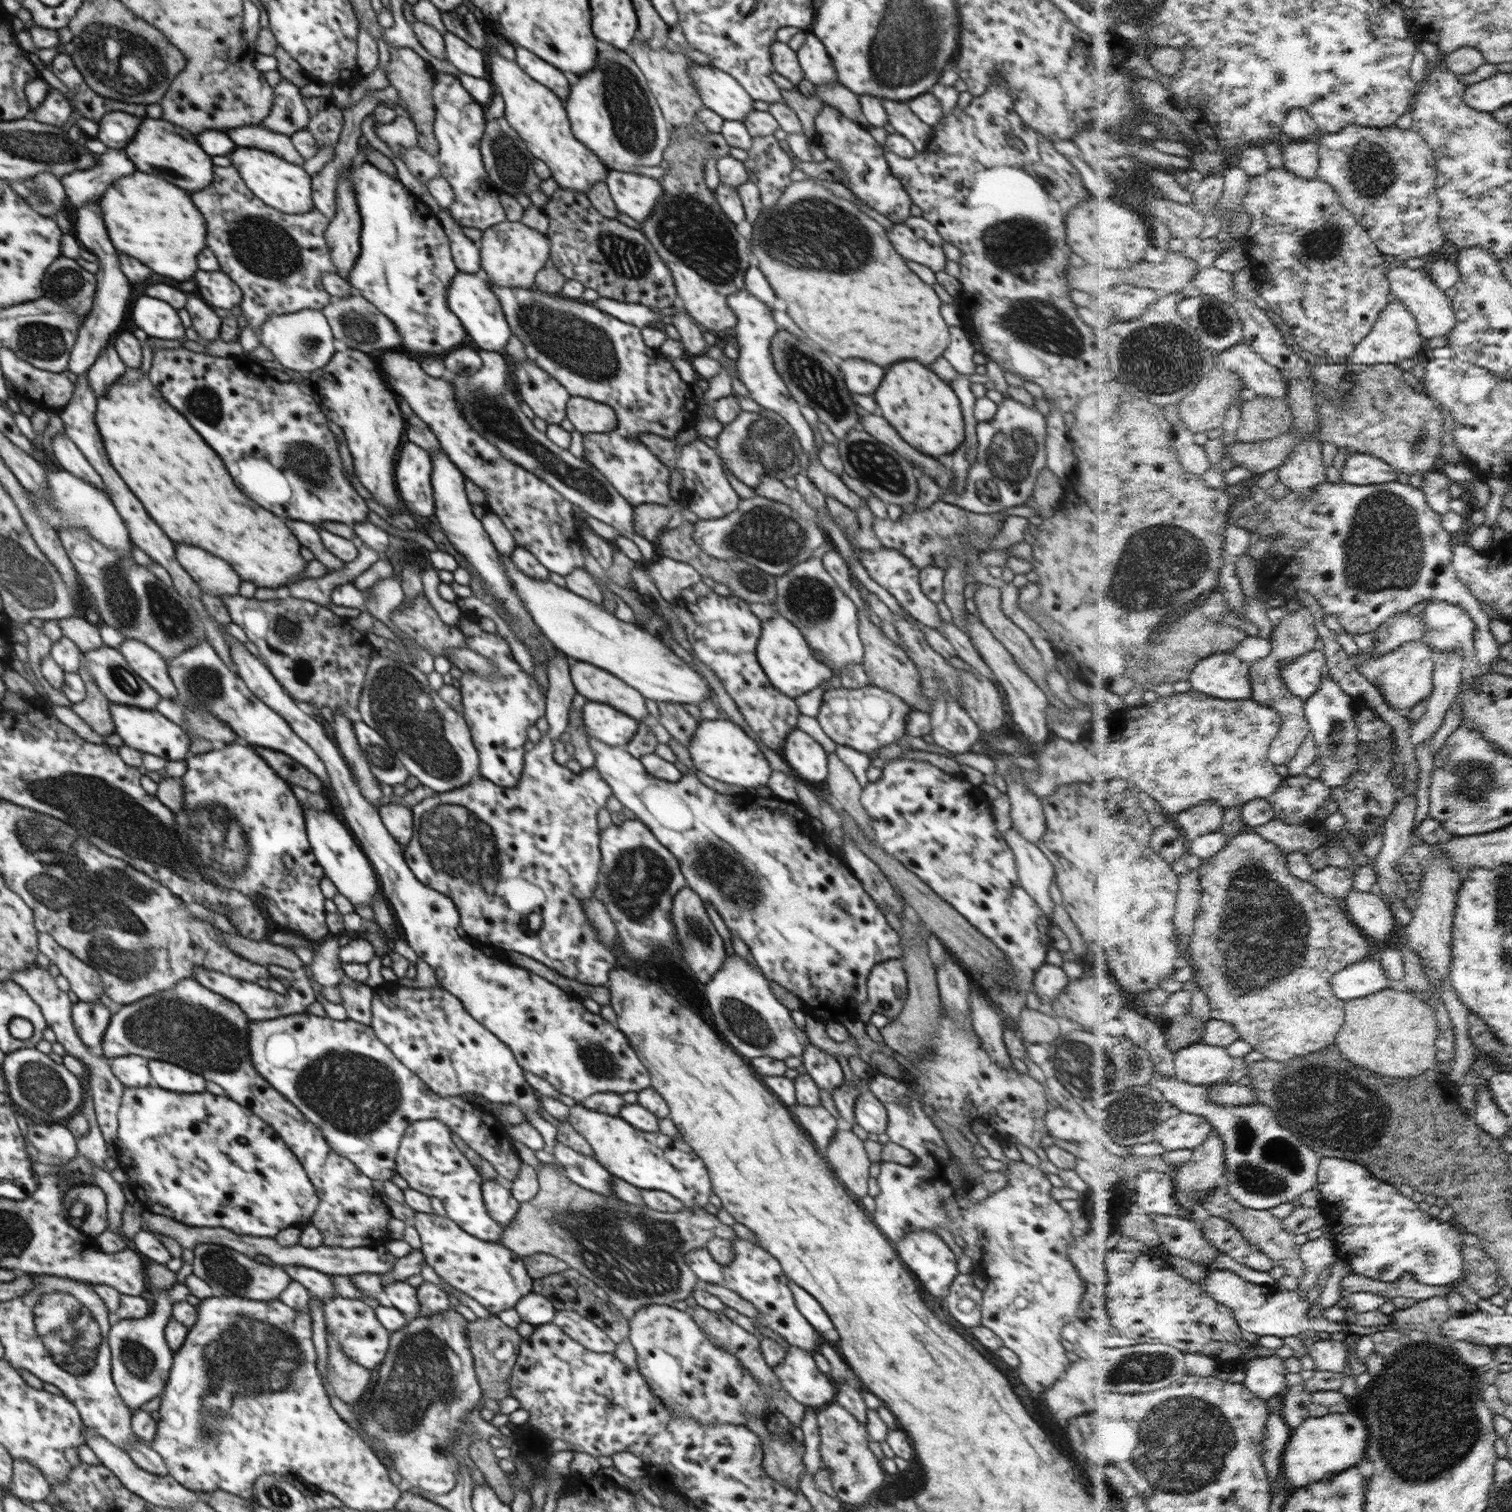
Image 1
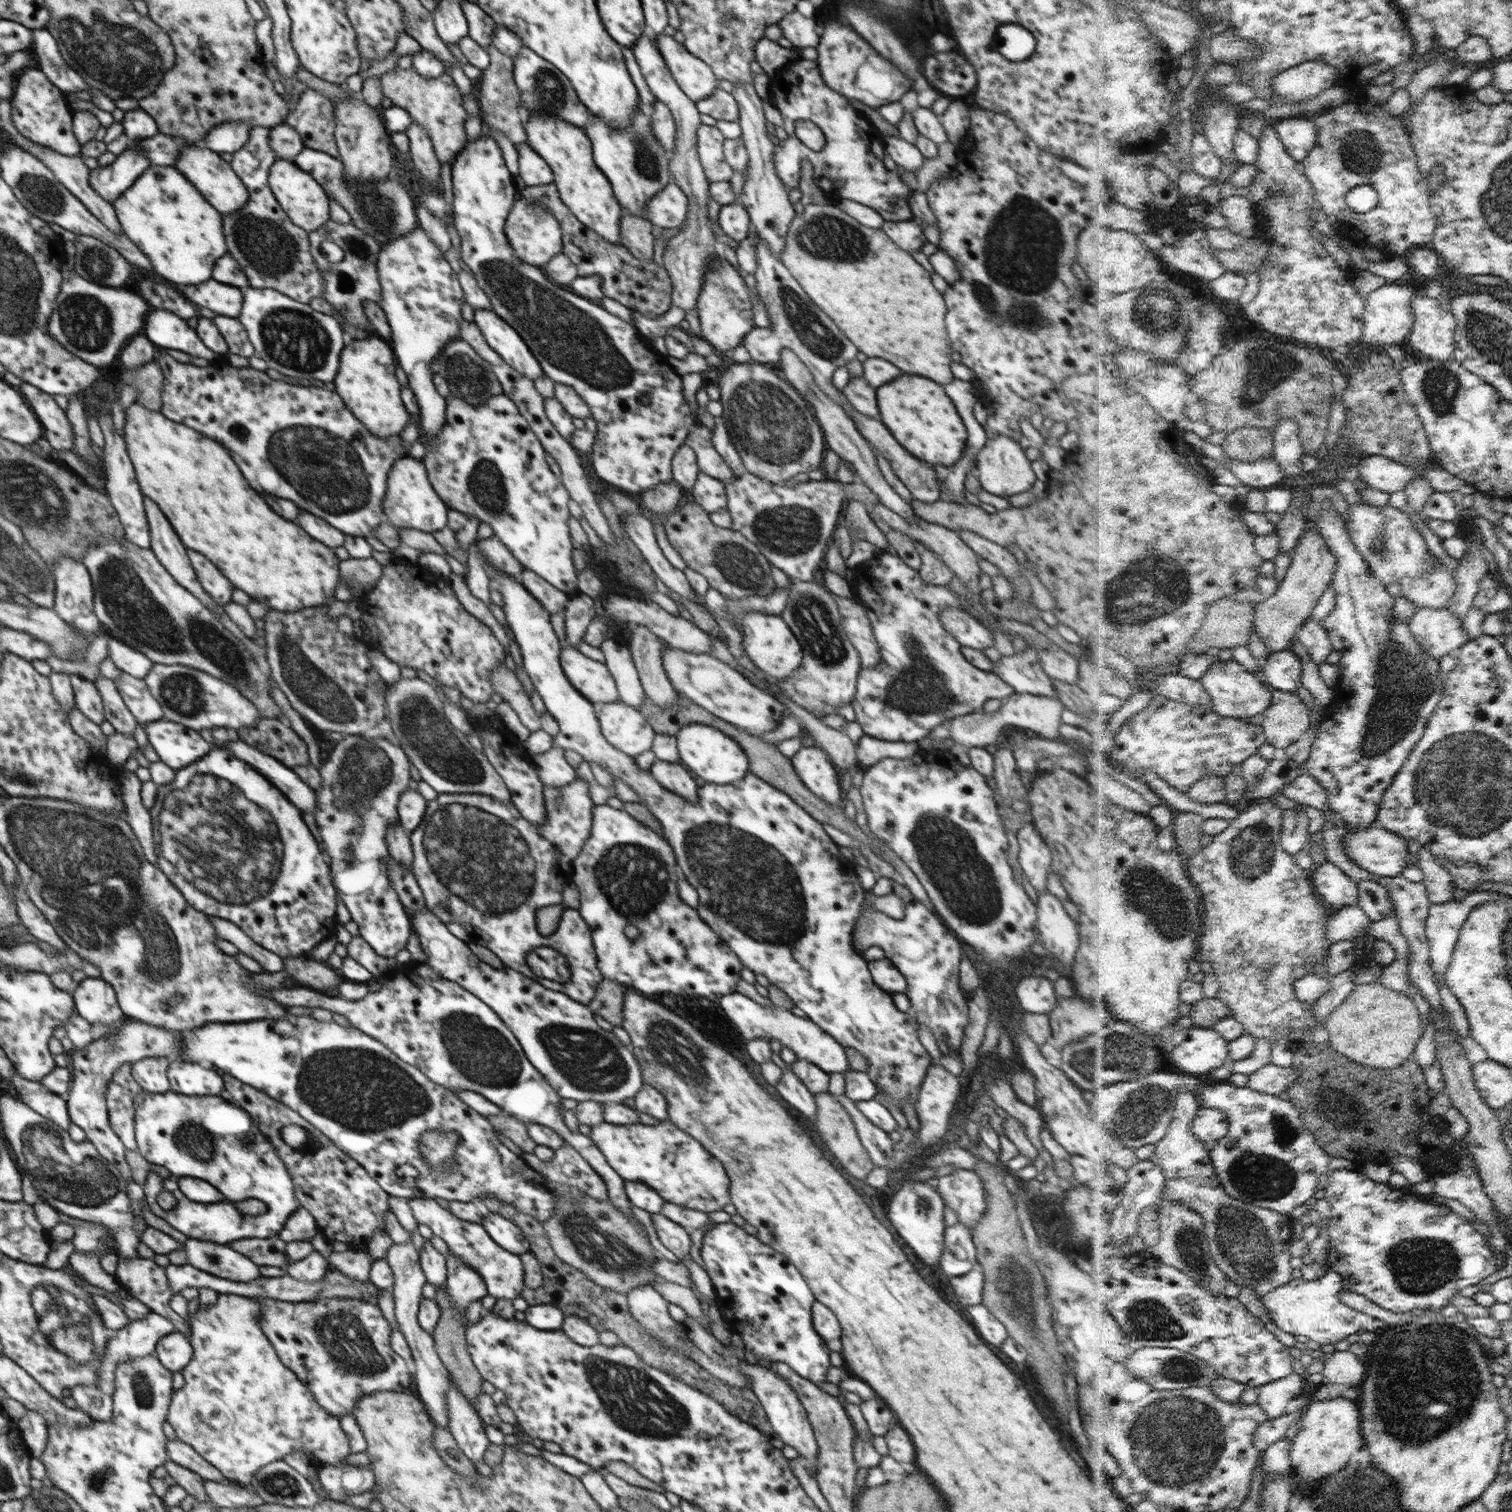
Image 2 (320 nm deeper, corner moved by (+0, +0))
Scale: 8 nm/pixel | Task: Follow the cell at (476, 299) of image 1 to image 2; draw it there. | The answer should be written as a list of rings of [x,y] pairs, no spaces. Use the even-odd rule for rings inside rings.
[[[474,310],[473,321],[494,352],[497,352],[506,364],[512,366],[522,376],[534,381],[545,374],[525,340],[494,310]]]

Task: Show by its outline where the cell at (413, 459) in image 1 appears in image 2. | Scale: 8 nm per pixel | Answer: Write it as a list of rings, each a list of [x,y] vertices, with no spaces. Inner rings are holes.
[[[406,456],[394,461],[386,478],[385,497],[383,499],[385,519],[398,529],[415,529],[433,534],[447,527],[449,507],[440,499],[430,484],[429,476],[423,461]]]

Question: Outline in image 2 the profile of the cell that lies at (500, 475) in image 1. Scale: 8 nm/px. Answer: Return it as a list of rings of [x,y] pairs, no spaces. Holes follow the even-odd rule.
[[[451,393],[445,397],[445,400],[447,404],[445,410],[446,420],[443,424],[442,431],[437,434],[436,441],[423,442],[423,445],[425,446],[425,457],[422,461],[425,464],[430,484],[433,484],[437,495],[442,499],[442,501],[444,501],[449,509],[462,512],[468,517],[476,517],[482,523],[489,524],[490,528],[492,528],[492,531],[494,532],[493,536],[502,541],[502,544],[510,550],[512,556],[520,562],[523,569],[537,573],[540,578],[546,580],[546,583],[552,584],[552,586],[562,592],[578,593],[577,576],[579,572],[574,567],[572,560],[572,550],[574,546],[572,545],[570,528],[568,527],[568,520],[571,516],[568,508],[570,495],[568,494],[566,487],[562,484],[561,479],[556,477],[550,470],[550,466],[546,461],[545,450],[543,449],[541,442],[537,439],[537,436],[529,427],[528,421],[521,415],[521,412],[518,410],[518,407],[514,402],[512,402],[512,399],[508,398],[508,396],[504,394],[491,396],[484,404],[479,404],[478,406],[468,404],[465,400],[462,400],[461,397],[453,396]]]

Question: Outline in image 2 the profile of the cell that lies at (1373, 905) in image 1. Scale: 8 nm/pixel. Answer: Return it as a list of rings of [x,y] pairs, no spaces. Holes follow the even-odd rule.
[[[1332,862],[1324,863],[1312,873],[1317,893],[1335,908],[1348,907],[1361,902],[1360,881],[1352,880],[1342,868]]]

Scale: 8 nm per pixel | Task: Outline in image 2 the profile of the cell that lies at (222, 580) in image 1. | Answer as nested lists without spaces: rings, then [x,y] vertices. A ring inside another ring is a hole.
[[[187,550],[187,554],[190,559],[191,566],[194,568],[194,573],[196,574],[196,579],[198,583],[204,589],[218,605],[226,605],[232,602],[232,592],[234,592],[234,587],[227,580],[220,570],[210,564],[204,555],[200,552],[194,552],[192,550]]]

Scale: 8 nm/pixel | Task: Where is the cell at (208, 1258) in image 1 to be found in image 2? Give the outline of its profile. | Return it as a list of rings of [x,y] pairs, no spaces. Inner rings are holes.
[[[187,1238],[183,1249],[187,1254],[188,1265],[206,1273],[210,1272],[218,1278],[249,1283],[251,1280],[262,1277],[258,1272],[258,1266],[252,1260],[234,1252],[228,1246]]]

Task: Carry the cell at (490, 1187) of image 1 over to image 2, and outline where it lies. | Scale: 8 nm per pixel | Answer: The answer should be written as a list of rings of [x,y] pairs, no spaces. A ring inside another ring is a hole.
[[[490,1212],[487,1216],[483,1216],[480,1223],[492,1237],[492,1240],[504,1250],[516,1255],[531,1252],[530,1241],[525,1237],[520,1227],[511,1220],[495,1212]]]

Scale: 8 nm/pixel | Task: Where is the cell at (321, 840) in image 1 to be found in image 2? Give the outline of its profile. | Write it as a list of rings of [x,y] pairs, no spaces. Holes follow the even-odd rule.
[[[239,738],[234,742],[226,742],[226,744],[218,743],[218,746],[230,750],[240,760],[258,768],[258,772],[262,772],[262,776],[266,776],[282,794],[286,794],[286,798],[296,808],[299,808],[302,812],[315,814],[318,804],[315,792],[302,782],[301,778],[291,768],[284,766],[276,758],[266,756],[264,752],[252,748],[252,745],[244,744]]]

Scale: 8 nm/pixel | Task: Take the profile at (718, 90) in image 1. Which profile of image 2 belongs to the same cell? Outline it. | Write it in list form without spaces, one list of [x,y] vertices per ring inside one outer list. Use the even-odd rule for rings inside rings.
[[[663,33],[656,35],[656,47],[678,87],[694,103],[705,100],[720,88],[708,64],[686,51],[683,44]]]

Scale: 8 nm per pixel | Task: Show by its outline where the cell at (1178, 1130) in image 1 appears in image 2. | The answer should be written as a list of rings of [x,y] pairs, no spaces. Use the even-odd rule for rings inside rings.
[[[1203,1106],[1194,1120],[1193,1130],[1198,1138],[1212,1146],[1230,1133],[1230,1117],[1219,1108]]]

